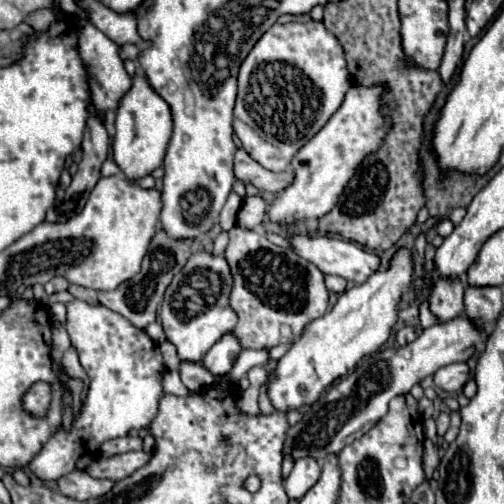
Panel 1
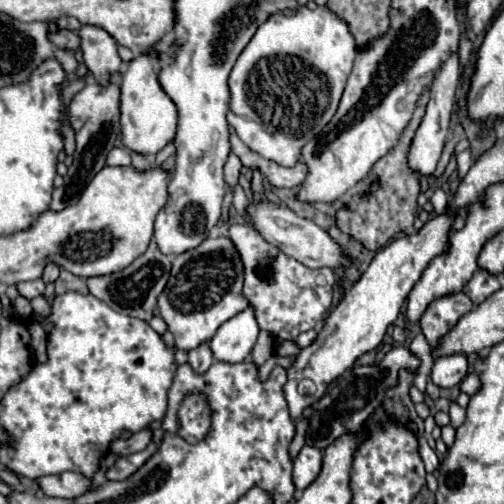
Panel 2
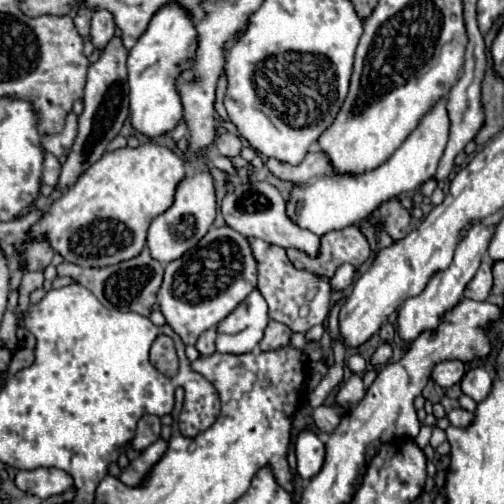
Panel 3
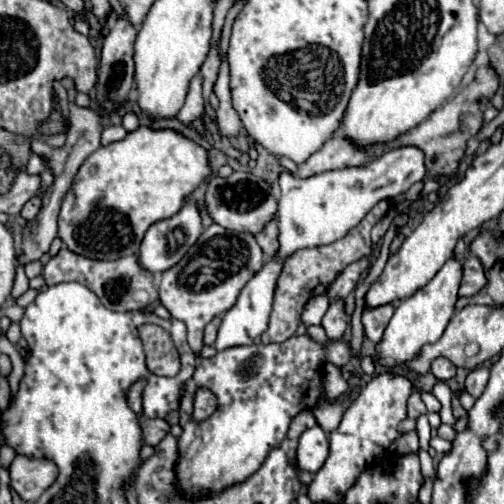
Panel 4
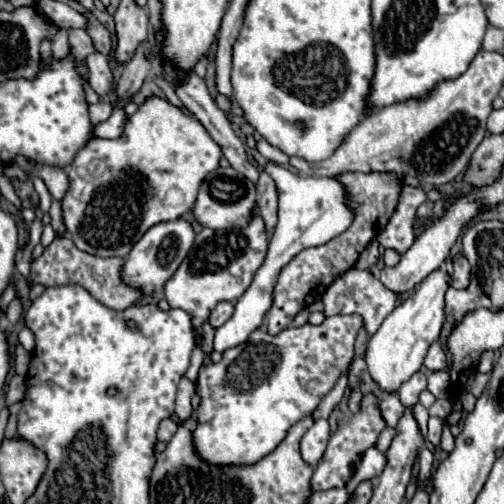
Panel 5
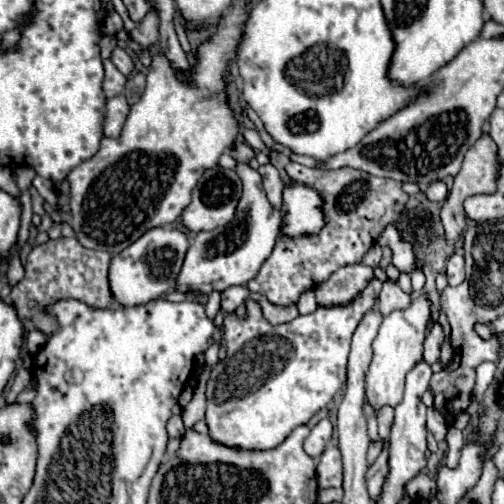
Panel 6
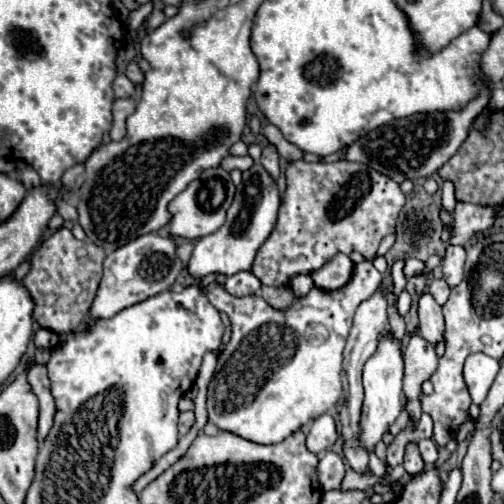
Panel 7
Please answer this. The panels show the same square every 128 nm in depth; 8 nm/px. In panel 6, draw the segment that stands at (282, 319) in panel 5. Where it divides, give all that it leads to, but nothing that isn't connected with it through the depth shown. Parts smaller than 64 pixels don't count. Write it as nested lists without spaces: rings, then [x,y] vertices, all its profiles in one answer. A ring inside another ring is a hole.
[[[290,162],[286,166],[286,172],[294,182],[314,186],[324,196],[328,224],[318,236],[292,240],[280,238],[270,258],[262,264],[256,280],[248,284],[250,292],[266,296],[274,306],[292,306],[306,290],[314,290],[316,286],[324,284],[338,268],[358,264],[362,256],[374,246],[380,232],[388,224],[398,220],[404,204],[408,202],[408,194],[402,190],[402,182],[392,178],[368,176],[366,172],[354,168],[316,170]]]

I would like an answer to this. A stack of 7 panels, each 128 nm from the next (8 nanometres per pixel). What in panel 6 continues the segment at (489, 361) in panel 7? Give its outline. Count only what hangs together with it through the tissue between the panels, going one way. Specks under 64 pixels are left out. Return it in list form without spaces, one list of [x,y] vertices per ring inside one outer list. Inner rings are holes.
[[[484,362],[484,364],[480,364],[480,368],[476,370],[476,384],[474,384],[474,392],[472,392],[476,402],[482,400],[486,388],[490,386],[490,382],[492,382],[492,378],[494,378],[494,372],[496,372],[496,364],[494,364],[494,362]]]

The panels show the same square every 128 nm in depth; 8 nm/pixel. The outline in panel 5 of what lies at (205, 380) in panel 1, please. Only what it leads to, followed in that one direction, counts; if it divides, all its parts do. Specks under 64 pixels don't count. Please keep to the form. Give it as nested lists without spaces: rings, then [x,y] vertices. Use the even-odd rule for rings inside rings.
[[[220,302],[220,304],[212,310],[212,314],[210,314],[210,318],[208,318],[208,324],[210,324],[212,328],[220,328],[220,326],[232,316],[232,310],[234,310],[234,304],[232,304],[232,302]]]

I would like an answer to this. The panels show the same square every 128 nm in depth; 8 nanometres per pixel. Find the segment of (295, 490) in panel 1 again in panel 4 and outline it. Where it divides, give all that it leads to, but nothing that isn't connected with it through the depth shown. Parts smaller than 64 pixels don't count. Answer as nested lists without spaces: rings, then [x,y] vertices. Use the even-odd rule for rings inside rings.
[[[312,426],[302,432],[298,450],[296,450],[296,460],[298,466],[306,472],[316,474],[324,460],[328,458],[328,438],[320,426]]]

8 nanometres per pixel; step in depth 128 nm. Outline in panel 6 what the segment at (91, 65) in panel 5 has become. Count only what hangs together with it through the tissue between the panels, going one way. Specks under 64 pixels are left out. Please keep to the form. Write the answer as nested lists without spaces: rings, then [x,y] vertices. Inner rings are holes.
[[[102,60],[102,64],[104,64],[104,82],[102,82],[104,96],[106,96],[106,98],[112,98],[112,96],[122,94],[124,84],[126,84],[124,74],[120,74],[110,60]]]

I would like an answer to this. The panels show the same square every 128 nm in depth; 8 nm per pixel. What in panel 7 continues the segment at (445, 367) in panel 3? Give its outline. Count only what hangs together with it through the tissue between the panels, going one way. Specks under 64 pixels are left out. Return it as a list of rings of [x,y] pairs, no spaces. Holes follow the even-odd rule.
[[[430,294],[420,296],[418,316],[420,316],[420,334],[422,334],[422,338],[432,348],[436,348],[438,342],[444,340],[444,316],[442,316],[442,308],[436,304],[436,300]]]

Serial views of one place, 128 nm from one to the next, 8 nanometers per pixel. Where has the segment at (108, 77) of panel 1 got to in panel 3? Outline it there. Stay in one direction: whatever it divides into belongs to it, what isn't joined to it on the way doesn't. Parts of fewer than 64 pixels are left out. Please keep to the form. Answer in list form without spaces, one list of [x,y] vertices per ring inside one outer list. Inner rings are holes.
[[[94,10],[92,12],[92,24],[90,24],[90,40],[98,52],[104,52],[108,42],[114,38],[116,26],[110,12]]]

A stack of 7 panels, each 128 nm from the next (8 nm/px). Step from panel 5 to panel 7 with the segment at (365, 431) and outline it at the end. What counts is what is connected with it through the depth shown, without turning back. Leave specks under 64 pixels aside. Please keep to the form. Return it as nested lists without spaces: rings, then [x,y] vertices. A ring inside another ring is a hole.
[[[326,452],[318,464],[318,478],[322,490],[336,490],[344,478],[344,472],[346,470],[342,470],[342,456]]]

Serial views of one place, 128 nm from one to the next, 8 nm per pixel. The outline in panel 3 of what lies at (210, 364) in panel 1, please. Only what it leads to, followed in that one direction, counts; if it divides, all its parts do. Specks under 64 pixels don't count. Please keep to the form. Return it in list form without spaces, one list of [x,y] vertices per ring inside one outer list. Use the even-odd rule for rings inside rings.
[[[260,292],[252,294],[218,324],[216,350],[222,354],[246,354],[252,352],[262,340],[262,332],[268,324],[268,306]]]

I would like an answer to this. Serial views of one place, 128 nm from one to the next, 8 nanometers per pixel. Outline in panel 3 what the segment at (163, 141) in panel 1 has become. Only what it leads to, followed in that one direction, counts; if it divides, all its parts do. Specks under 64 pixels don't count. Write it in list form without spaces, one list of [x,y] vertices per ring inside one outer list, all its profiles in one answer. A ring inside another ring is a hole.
[[[168,4],[156,12],[150,20],[148,32],[136,42],[136,46],[128,54],[128,86],[130,86],[130,122],[134,132],[148,136],[150,140],[174,130],[182,120],[182,104],[180,96],[174,90],[176,76],[180,72],[180,64],[192,68],[194,52],[196,52],[198,36],[192,20],[186,12]]]

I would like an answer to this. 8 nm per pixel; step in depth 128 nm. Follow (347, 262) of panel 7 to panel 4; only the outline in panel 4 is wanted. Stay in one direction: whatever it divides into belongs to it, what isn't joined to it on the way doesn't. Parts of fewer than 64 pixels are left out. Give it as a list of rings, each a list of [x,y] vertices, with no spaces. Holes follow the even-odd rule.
[[[334,300],[328,308],[328,312],[324,314],[324,320],[322,320],[322,328],[326,330],[330,340],[337,340],[343,336],[348,319],[349,316],[345,310],[342,310],[342,300]],[[386,304],[384,308],[364,308],[362,324],[364,324],[366,336],[372,342],[380,342],[382,340],[382,334],[386,330],[392,314],[394,314],[394,308],[390,304]]]

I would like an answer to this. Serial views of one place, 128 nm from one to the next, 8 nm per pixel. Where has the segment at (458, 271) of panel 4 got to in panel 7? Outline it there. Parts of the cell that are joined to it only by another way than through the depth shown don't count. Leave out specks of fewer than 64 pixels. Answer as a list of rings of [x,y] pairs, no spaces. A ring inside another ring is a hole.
[[[384,332],[378,342],[378,350],[368,362],[364,364],[364,406],[362,406],[362,420],[360,426],[364,428],[364,448],[374,450],[374,446],[382,440],[382,436],[388,432],[388,426],[400,416],[402,404],[402,374],[404,374],[404,356],[402,356],[402,340],[394,338],[392,332]]]

